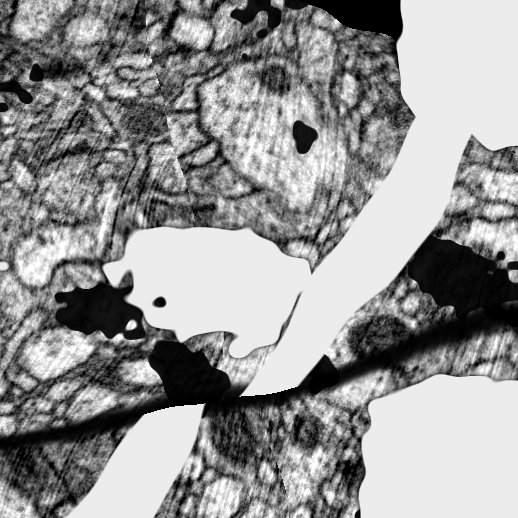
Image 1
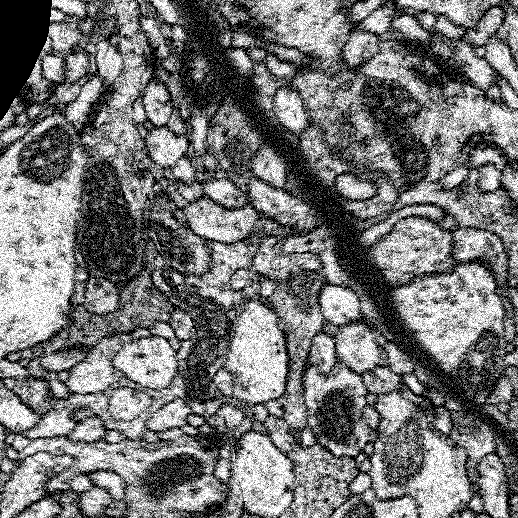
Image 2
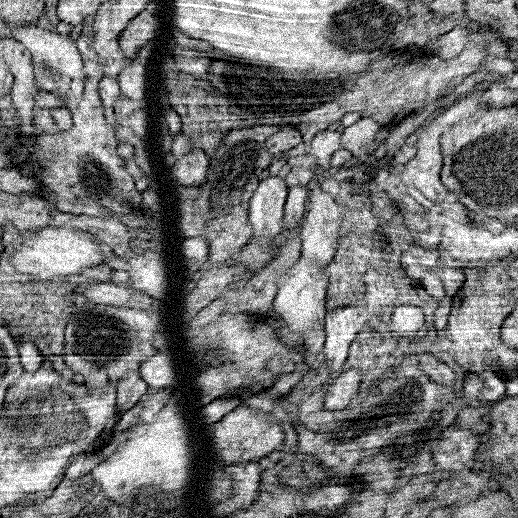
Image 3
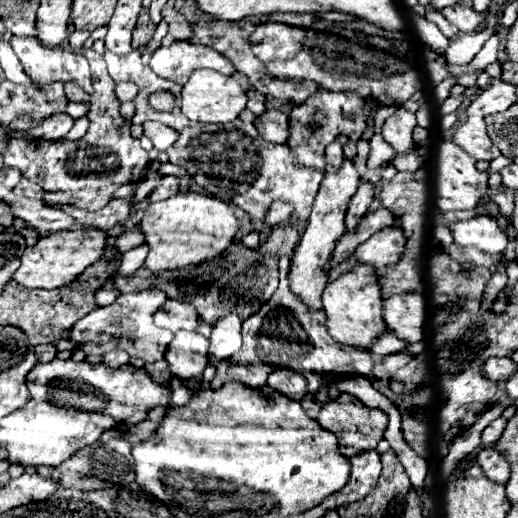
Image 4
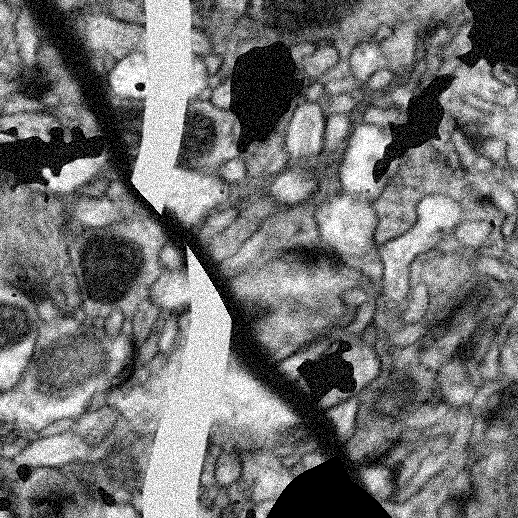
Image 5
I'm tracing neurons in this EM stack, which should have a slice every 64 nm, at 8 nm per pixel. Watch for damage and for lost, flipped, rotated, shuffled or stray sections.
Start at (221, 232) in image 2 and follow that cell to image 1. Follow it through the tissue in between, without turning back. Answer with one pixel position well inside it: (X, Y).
(88, 403)

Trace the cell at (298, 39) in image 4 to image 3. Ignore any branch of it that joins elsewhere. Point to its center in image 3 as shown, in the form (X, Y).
(194, 63)

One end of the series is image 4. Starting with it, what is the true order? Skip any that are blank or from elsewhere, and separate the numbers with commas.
4, 2, 3, 5, 1

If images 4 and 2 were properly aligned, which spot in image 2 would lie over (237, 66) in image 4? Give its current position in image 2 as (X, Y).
(124, 331)

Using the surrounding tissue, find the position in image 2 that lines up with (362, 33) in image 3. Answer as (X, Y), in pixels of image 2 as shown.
(56, 150)

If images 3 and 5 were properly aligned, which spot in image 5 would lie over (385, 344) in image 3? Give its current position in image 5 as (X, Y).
(446, 258)

